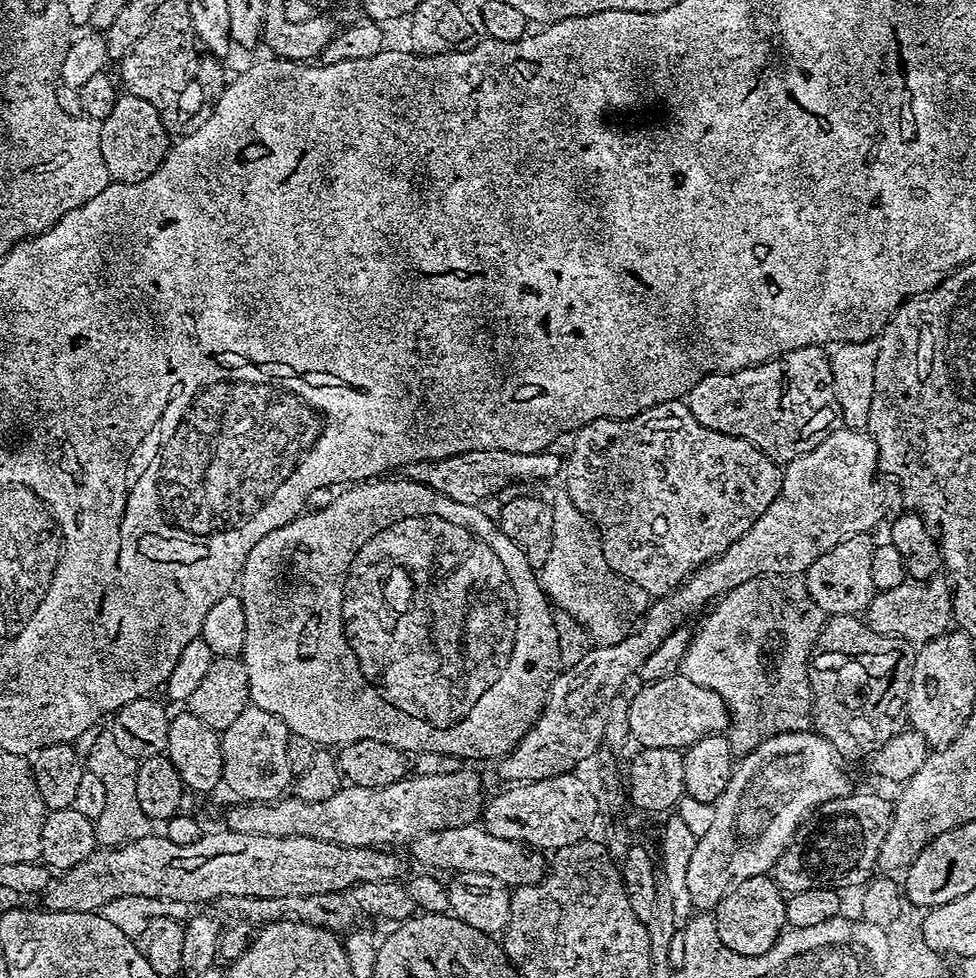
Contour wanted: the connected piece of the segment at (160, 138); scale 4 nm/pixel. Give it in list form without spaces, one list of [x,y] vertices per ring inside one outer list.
[[[120,94],[114,102],[114,110],[110,110],[110,118],[100,121],[100,141],[102,142],[102,159],[106,161],[109,177],[115,183],[129,184],[142,182],[142,178],[150,178],[150,174],[154,174],[158,166],[162,166],[170,147],[170,134],[162,122],[160,112],[154,106],[150,106],[146,98]]]

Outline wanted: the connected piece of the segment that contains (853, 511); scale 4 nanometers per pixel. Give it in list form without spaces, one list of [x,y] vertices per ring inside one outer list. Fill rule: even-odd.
[[[837,426],[814,450],[783,465],[782,471],[784,477],[778,498],[766,506],[766,514],[762,514],[738,542],[694,569],[672,592],[655,597],[622,642],[589,647],[586,658],[557,673],[540,717],[512,751],[499,757],[495,765],[497,774],[508,780],[504,782],[542,781],[561,776],[575,771],[575,767],[589,757],[595,757],[604,736],[608,702],[614,694],[621,693],[622,686],[639,673],[642,662],[646,662],[674,630],[689,623],[688,616],[703,613],[721,596],[734,590],[734,586],[750,582],[750,578],[800,576],[817,558],[822,558],[826,550],[834,550],[838,542],[846,542],[846,538],[854,538],[854,534],[871,533],[872,528],[883,522],[884,515],[892,508],[892,499],[898,496],[897,489],[887,488],[878,475],[876,443],[864,428]]]

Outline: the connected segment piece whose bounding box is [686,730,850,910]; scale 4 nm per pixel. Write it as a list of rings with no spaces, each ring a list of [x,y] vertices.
[[[815,730],[779,732],[777,736],[763,740],[754,750],[743,753],[735,761],[730,786],[726,786],[722,798],[716,800],[714,822],[710,822],[710,830],[699,836],[691,857],[686,882],[695,907],[700,910],[715,909],[720,900],[726,898],[734,886],[746,882],[746,878],[771,873],[780,855],[809,823],[807,820],[815,812],[817,815],[818,810],[831,800],[849,795],[848,776],[844,773],[843,763],[845,761],[831,742]]]

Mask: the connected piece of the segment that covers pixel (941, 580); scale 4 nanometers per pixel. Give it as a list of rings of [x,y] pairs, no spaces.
[[[940,574],[930,580],[912,580],[902,586],[894,586],[894,590],[877,592],[866,613],[867,625],[878,634],[906,639],[915,646],[949,631],[953,620],[952,589],[949,581]]]

